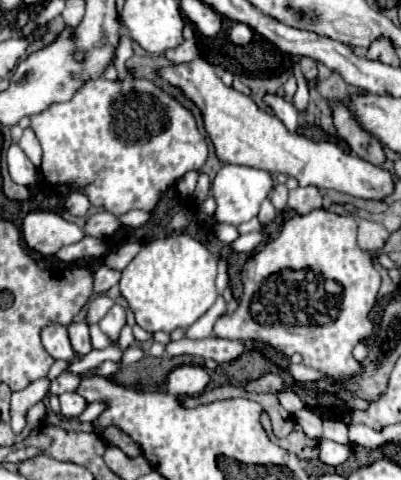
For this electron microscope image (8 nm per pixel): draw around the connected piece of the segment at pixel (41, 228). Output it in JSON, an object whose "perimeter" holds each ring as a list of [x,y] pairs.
{"perimeter":[[[28,212],[24,222],[22,222],[22,236],[28,248],[52,256],[56,254],[62,246],[78,242],[84,232],[72,224],[66,222],[62,216],[54,212]]]}

